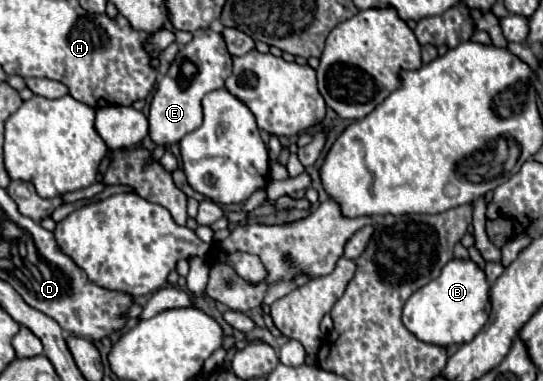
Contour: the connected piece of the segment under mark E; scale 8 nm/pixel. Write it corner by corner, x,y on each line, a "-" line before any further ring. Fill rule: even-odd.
203,28
193,36
189,44
185,44
169,72
159,80
157,90
153,94
153,102
149,106
149,136
155,144
167,146
179,142
185,134
195,130
201,124
201,100
205,94
219,90
225,86
225,80
231,76
233,60
225,48
225,40
221,32
213,28
-
189,70
193,74
189,74

